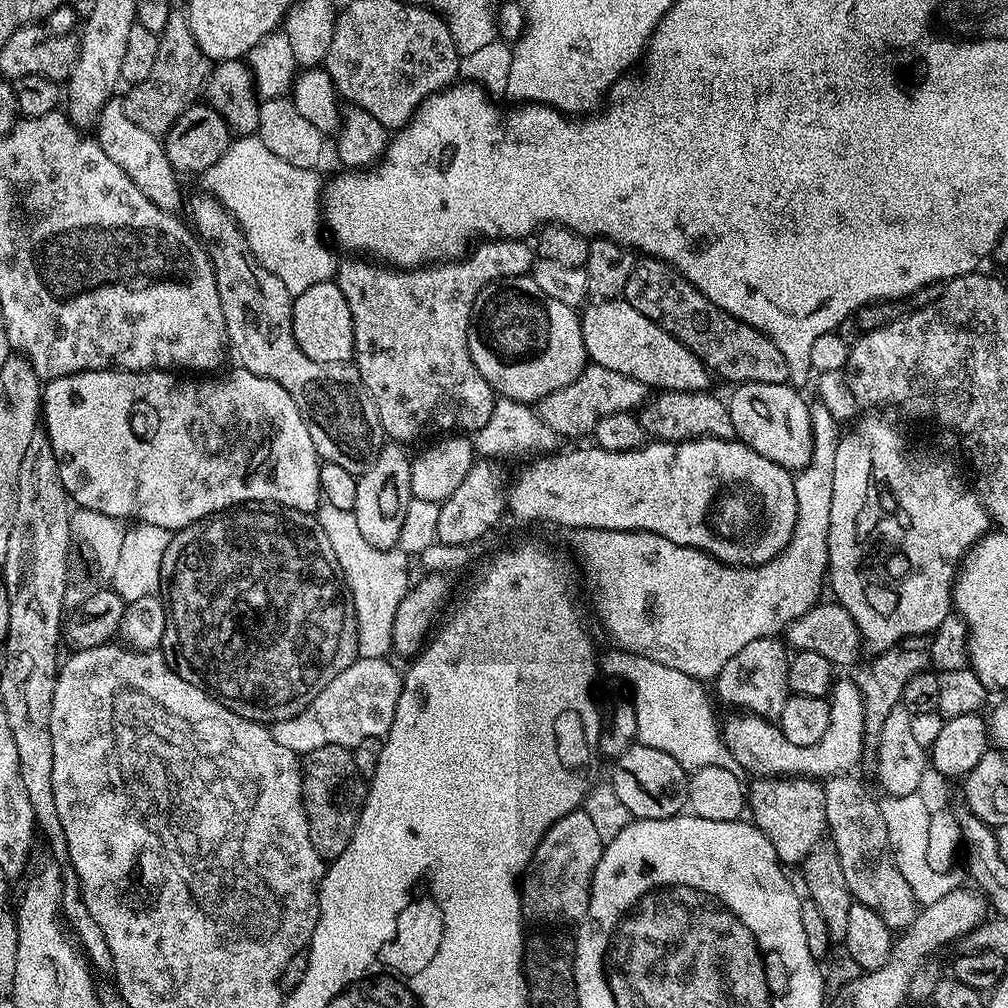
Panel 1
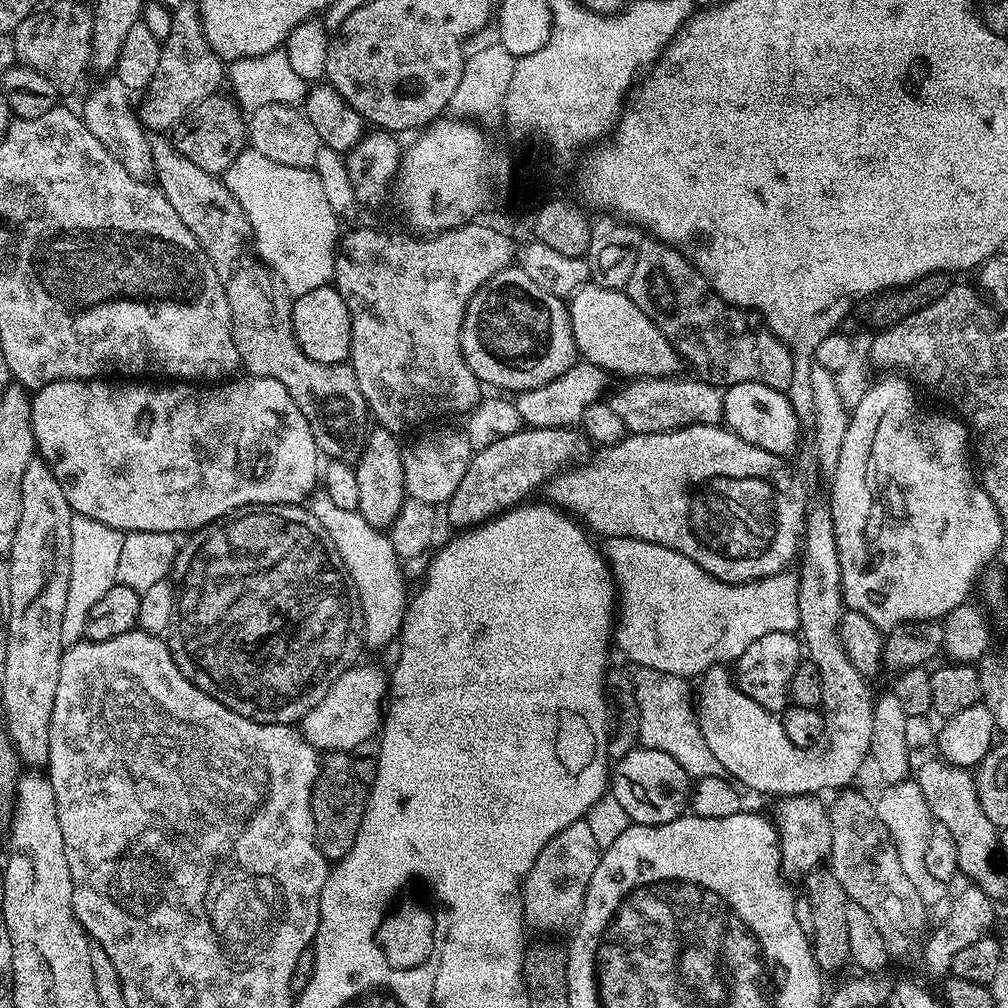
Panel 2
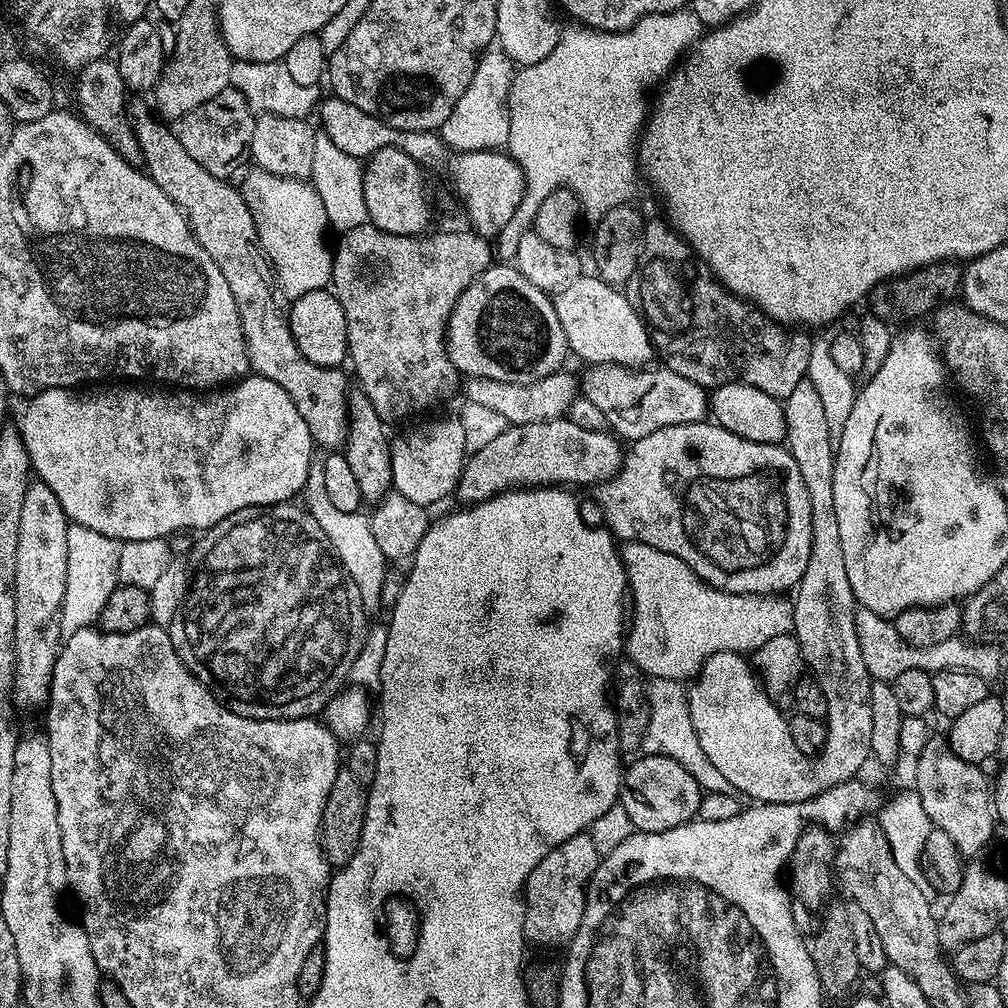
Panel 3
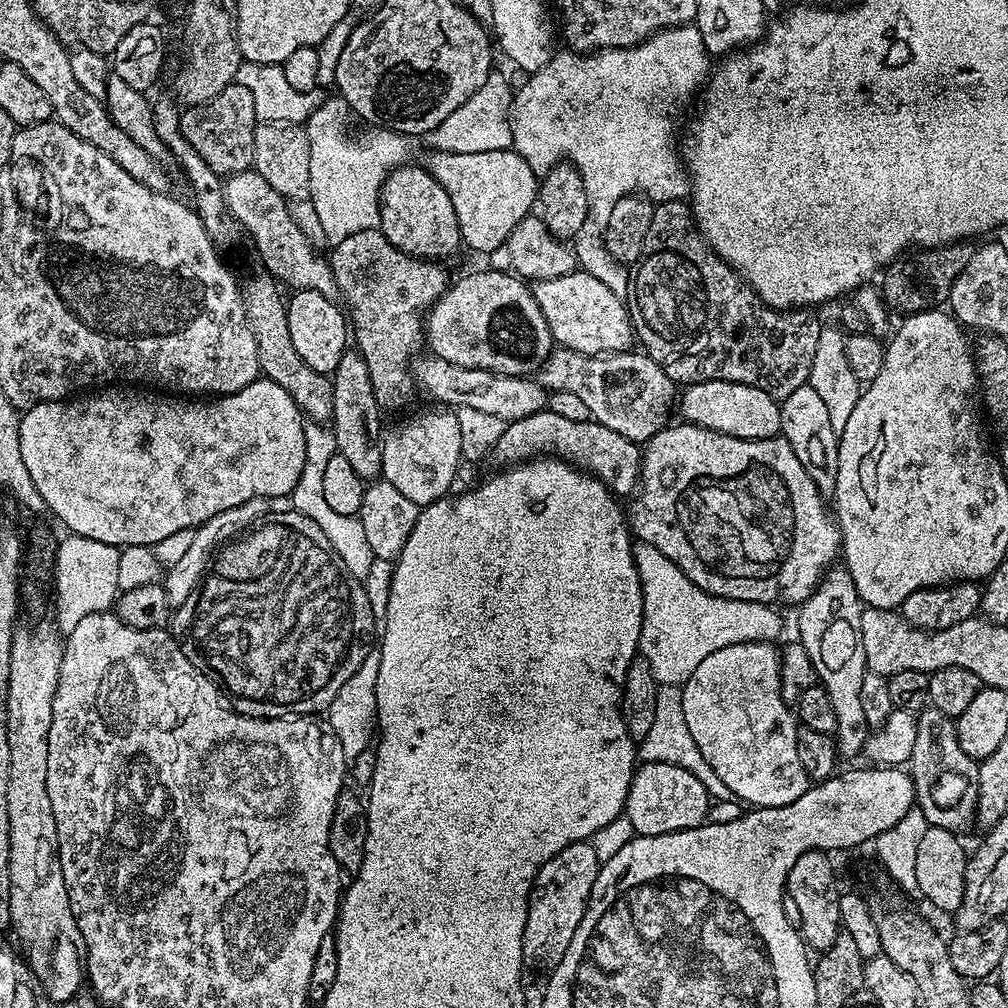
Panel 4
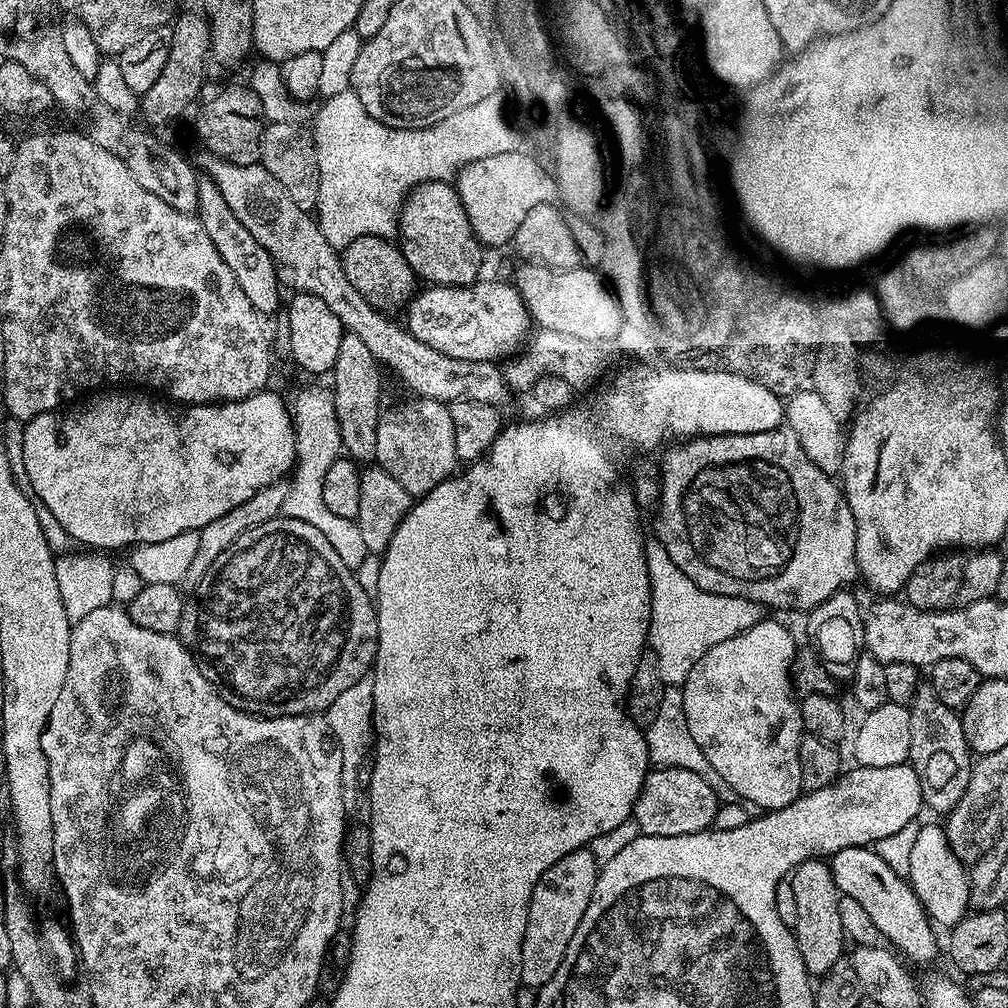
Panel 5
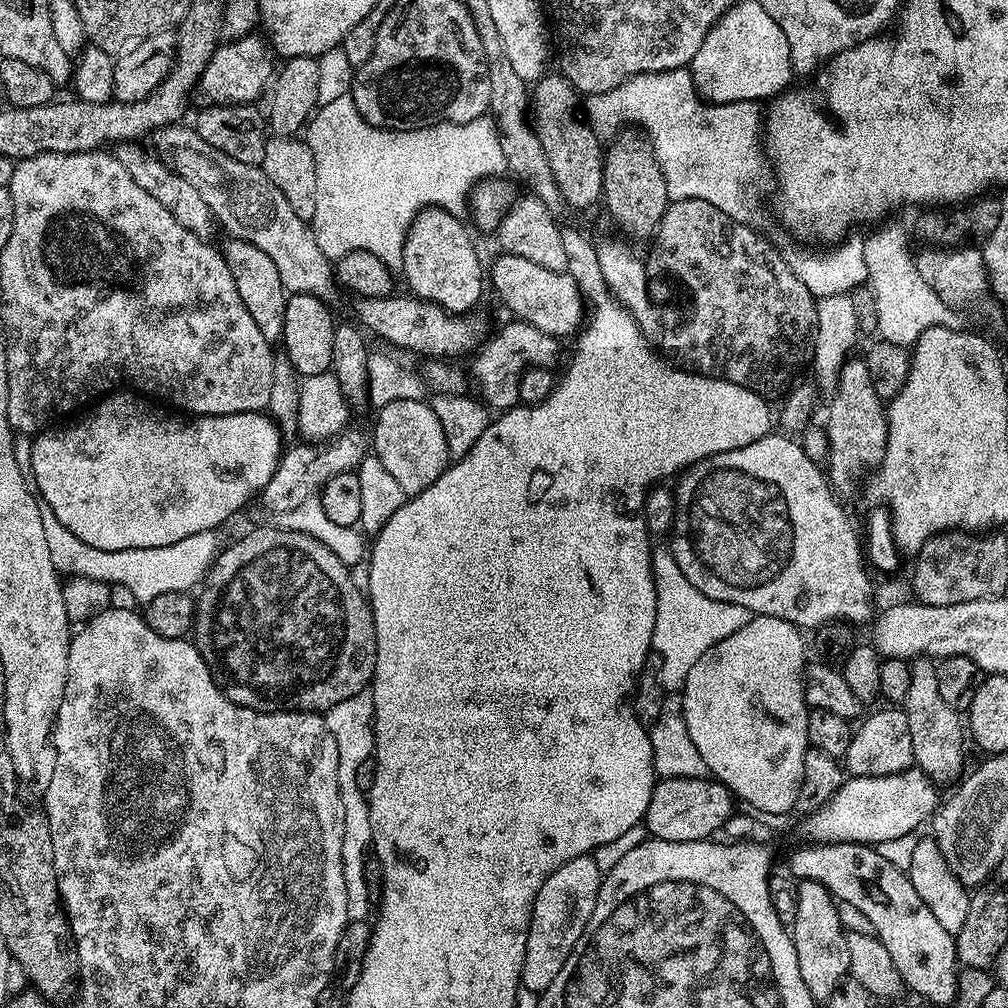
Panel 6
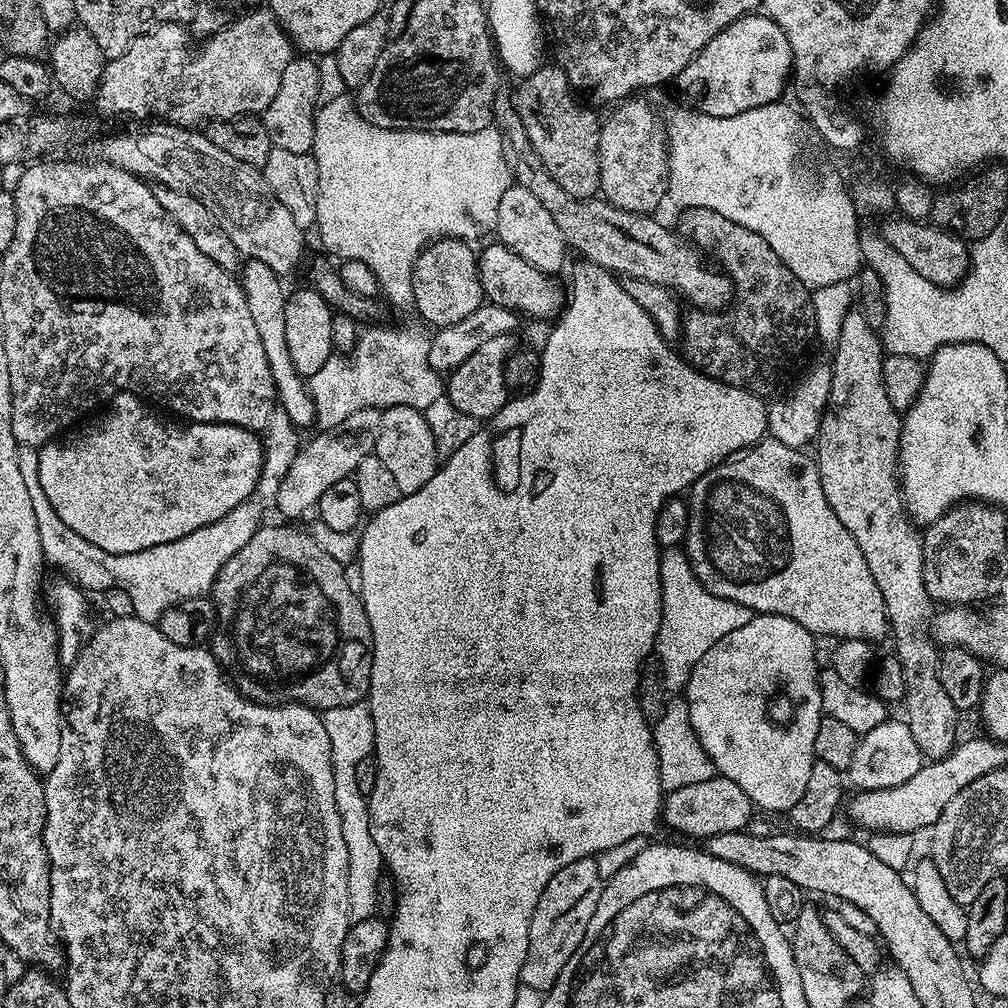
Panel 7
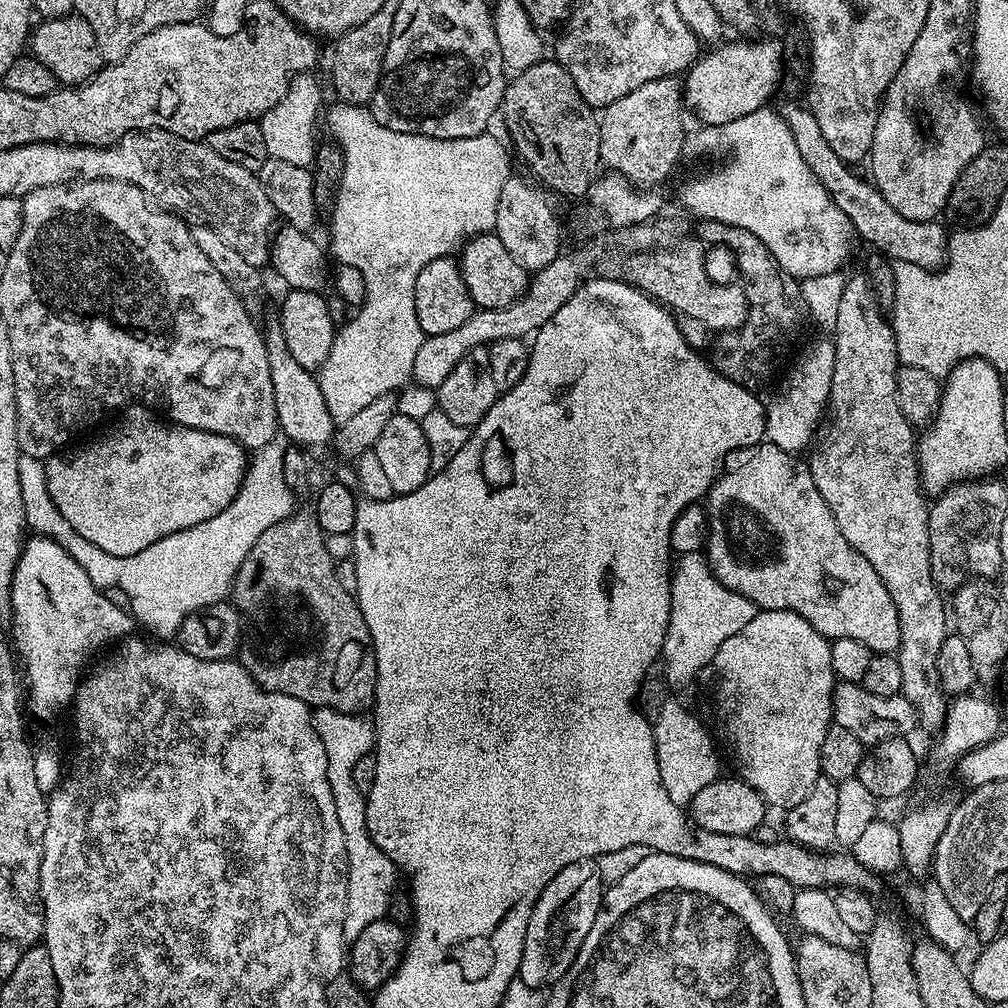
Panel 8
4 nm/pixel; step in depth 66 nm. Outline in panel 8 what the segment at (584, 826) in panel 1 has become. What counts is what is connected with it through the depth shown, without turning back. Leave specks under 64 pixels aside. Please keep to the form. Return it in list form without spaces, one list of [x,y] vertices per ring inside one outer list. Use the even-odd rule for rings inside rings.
[[[579,860],[567,864],[542,890],[534,910],[530,914],[530,926],[526,926],[526,942],[522,946],[522,962],[518,977],[527,986],[547,989],[570,970],[586,934],[590,934],[590,926],[594,926],[594,918],[600,909],[600,901],[604,898],[606,886],[592,860]]]

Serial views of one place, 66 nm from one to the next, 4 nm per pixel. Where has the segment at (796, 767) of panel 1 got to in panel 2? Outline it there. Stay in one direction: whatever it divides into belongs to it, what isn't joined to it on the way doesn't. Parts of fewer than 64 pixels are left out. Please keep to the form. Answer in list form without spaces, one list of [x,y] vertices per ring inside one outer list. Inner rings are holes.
[[[827,503],[811,505],[805,519],[804,551],[800,560],[799,635],[802,637],[802,648],[807,659],[815,665],[822,678],[822,694],[824,703],[824,733],[819,744],[813,748],[799,748],[786,738],[786,730],[782,726],[780,716],[775,712],[767,712],[754,698],[742,694],[742,690],[734,683],[734,676],[727,667],[717,666],[708,669],[699,681],[699,690],[695,693],[696,717],[700,723],[702,736],[706,738],[706,746],[714,753],[714,758],[722,762],[725,773],[737,785],[749,788],[752,792],[765,792],[771,798],[785,796],[816,796],[843,790],[853,783],[852,779],[860,772],[860,767],[869,759],[870,733],[874,730],[874,692],[868,689],[869,681],[856,669],[854,662],[846,654],[840,641],[840,616],[846,610],[842,594],[842,572],[838,566],[838,544],[834,538],[834,518],[832,509]]]

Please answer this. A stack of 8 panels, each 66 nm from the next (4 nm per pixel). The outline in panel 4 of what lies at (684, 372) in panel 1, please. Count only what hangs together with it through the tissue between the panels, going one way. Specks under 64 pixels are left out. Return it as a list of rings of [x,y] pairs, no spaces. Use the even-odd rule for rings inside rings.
[[[577,270],[562,278],[538,280],[531,285],[534,298],[552,331],[552,339],[561,348],[578,350],[587,356],[605,352],[627,352],[634,344],[633,317],[624,309],[625,301],[606,290],[598,278]]]

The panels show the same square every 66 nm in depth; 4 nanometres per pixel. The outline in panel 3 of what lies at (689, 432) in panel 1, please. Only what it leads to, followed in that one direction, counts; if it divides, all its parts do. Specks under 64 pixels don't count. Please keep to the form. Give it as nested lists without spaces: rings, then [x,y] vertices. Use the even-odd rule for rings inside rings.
[[[594,364],[583,370],[584,380],[582,376],[578,384],[583,399],[594,402],[594,406],[602,410],[605,425],[625,441],[646,438],[646,434],[654,434],[654,430],[666,426],[698,424],[709,415],[710,396],[706,389],[690,382],[690,378],[682,378],[682,374],[674,374],[669,368]]]

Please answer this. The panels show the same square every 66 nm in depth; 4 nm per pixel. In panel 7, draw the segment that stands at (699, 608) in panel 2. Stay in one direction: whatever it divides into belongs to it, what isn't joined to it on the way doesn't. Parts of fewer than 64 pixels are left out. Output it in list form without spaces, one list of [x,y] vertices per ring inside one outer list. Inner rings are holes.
[[[683,547],[665,548],[660,554],[660,581],[662,582],[662,622],[656,635],[655,655],[660,655],[659,675],[669,693],[676,694],[687,684],[698,658],[726,634],[734,634],[750,622],[753,613],[738,602],[718,598],[698,582]]]

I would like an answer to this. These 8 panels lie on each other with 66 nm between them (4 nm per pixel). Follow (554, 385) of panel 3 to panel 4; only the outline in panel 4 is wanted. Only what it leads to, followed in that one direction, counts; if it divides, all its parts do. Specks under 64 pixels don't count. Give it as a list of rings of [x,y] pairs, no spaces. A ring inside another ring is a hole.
[[[421,355],[413,365],[414,379],[423,391],[425,388],[434,399],[444,403],[441,405],[456,408],[470,406],[473,410],[495,414],[497,418],[511,422],[518,418],[526,418],[535,412],[543,412],[549,403],[549,393],[541,384],[537,384],[535,379],[527,376],[507,376],[470,366],[454,366],[441,356],[424,355]]]

